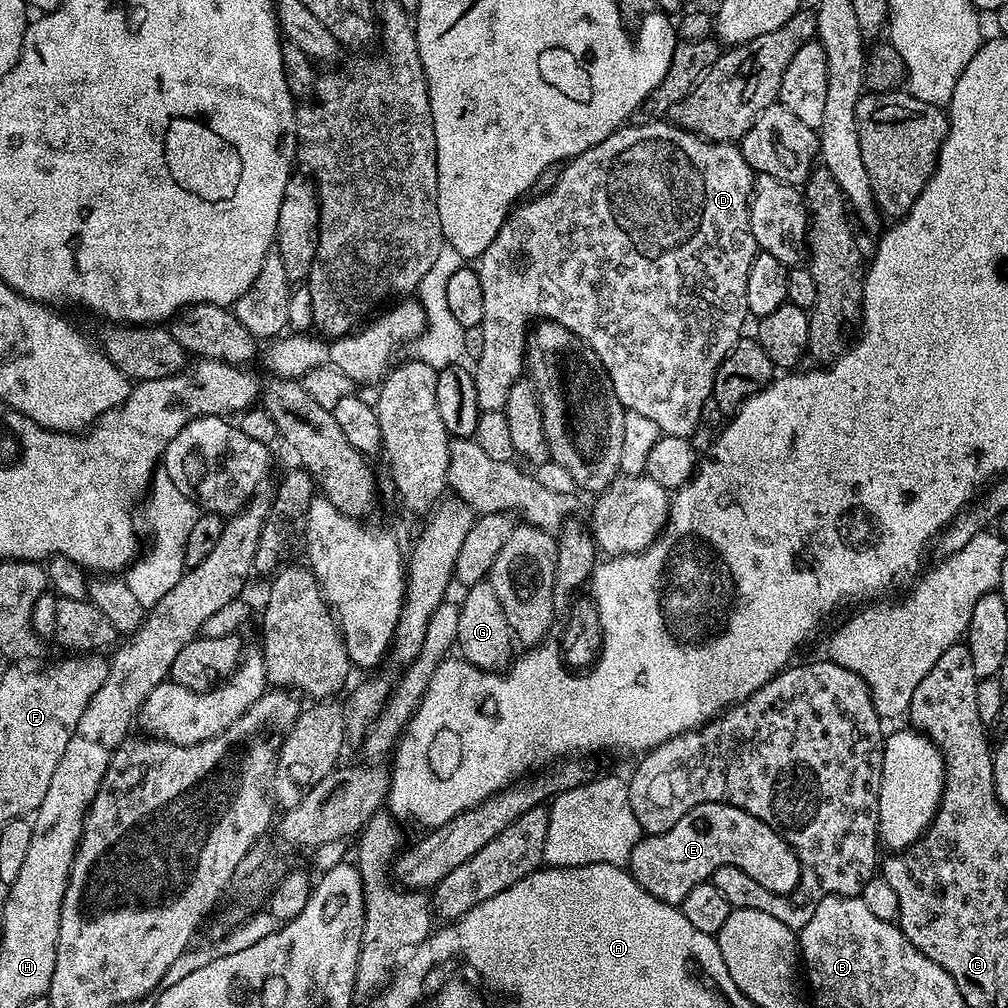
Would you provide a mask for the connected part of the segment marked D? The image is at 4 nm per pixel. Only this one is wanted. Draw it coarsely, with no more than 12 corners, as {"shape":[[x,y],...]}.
{"shape":[[632,122],[479,256],[481,412],[528,319],[701,427],[750,320],[754,173]]}

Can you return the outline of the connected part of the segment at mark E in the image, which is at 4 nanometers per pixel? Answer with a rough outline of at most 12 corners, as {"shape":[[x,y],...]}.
{"shape":[[694,806],[641,835],[626,868],[679,906],[722,866],[779,896],[800,859],[766,822]]}

